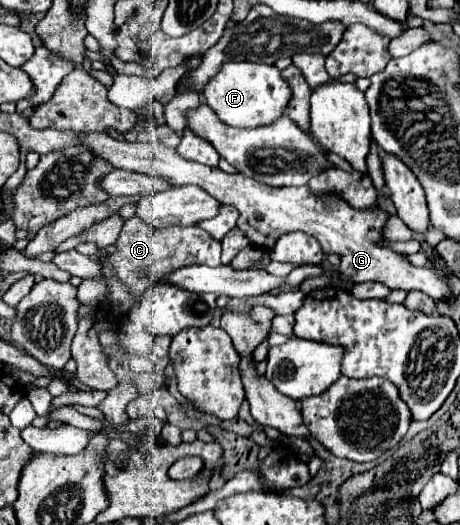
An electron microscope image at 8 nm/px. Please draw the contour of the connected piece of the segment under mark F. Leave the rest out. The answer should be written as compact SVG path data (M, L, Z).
M229 61L207 83L203 95L207 105L215 111L219 121L223 121L225 125L259 127L259 125L271 125L279 117L283 117L283 111L291 99L291 89L281 79L281 71L273 65L251 63L251 61L243 61L243 63Z

